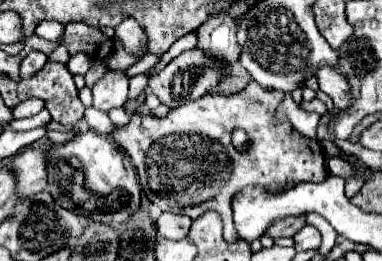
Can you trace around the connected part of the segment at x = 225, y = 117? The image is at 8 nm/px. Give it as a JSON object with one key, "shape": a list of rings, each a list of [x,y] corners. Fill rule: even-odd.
{"shape":[[[252,81],[242,93],[238,95],[204,95],[202,99],[188,101],[178,109],[172,109],[166,117],[156,117],[152,113],[132,113],[128,125],[116,127],[110,137],[128,151],[136,173],[140,177],[142,187],[152,193],[152,203],[156,203],[162,211],[176,211],[188,215],[190,219],[200,217],[202,213],[216,209],[224,221],[224,237],[234,235],[232,225],[232,197],[250,183],[260,183],[270,193],[280,193],[292,189],[300,181],[322,181],[326,173],[326,159],[322,149],[318,153],[312,149],[310,141],[302,137],[288,121],[276,121],[276,109],[284,101],[284,93],[262,89],[256,81]],[[240,127],[248,131],[248,147],[244,151],[236,151],[230,143],[230,131]]]}

